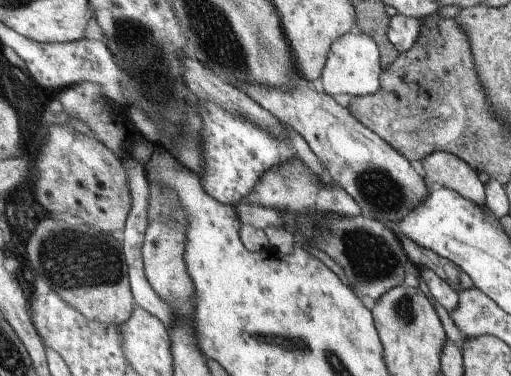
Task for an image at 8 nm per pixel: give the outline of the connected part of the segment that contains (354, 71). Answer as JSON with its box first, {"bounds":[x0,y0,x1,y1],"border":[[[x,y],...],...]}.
{"bounds":[320,33,381,97],"border":[[[346,33],[337,38],[327,52],[327,58],[323,64],[320,77],[323,84],[323,92],[329,96],[333,94],[350,94],[355,97],[372,95],[379,90],[379,74],[381,73],[379,62],[379,49],[373,40],[361,33]]]}

